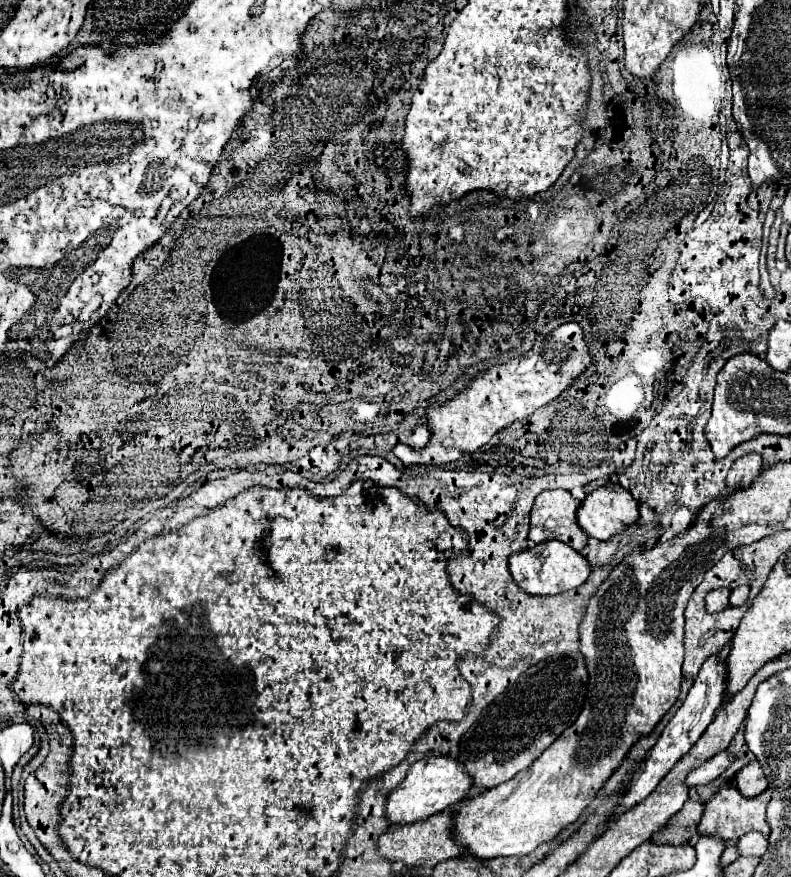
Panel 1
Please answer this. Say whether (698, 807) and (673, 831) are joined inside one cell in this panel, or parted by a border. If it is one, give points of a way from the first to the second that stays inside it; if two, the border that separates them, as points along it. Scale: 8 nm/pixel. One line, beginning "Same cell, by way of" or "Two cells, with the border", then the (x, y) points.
Same cell, by way of (685, 821)

